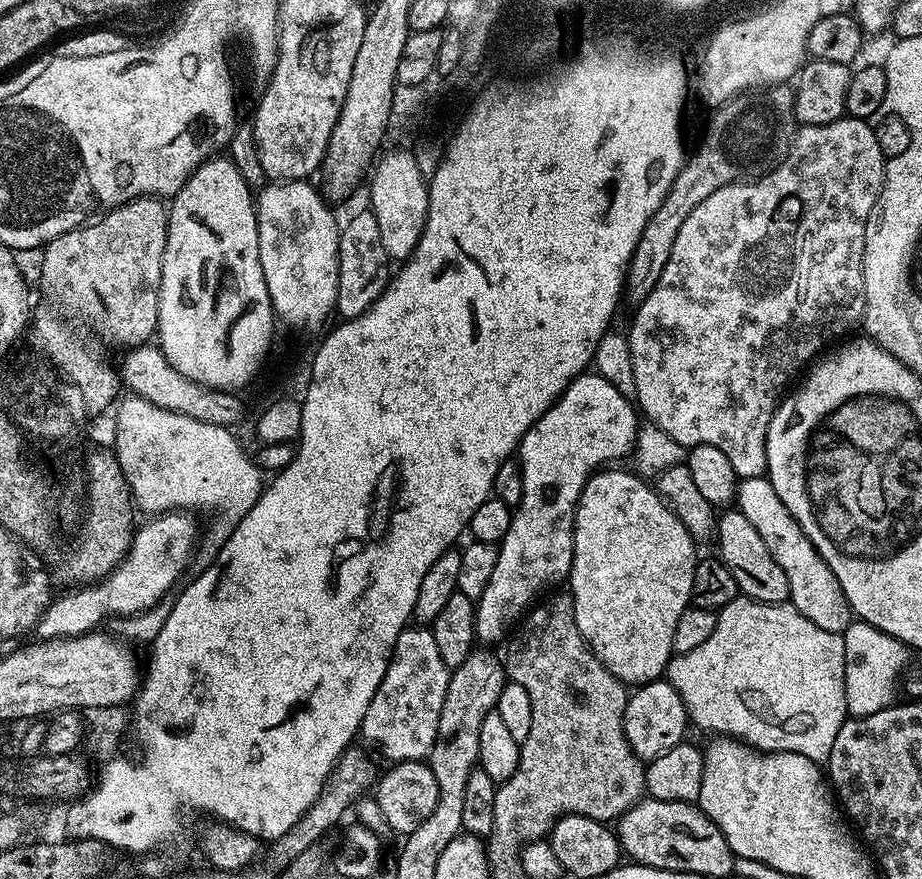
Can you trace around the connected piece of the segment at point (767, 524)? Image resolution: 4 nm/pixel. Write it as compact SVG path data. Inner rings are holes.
M766 476L754 479L741 479L737 485L736 504L738 510L753 523L754 530L762 537L766 548L773 555L778 566L786 573L790 584L789 601L804 617L810 618L814 626L831 633L842 634L854 619L854 613L842 586L838 586L838 578L826 566L826 562L818 554L815 546L806 538L805 532L794 517L783 505L774 486Z

